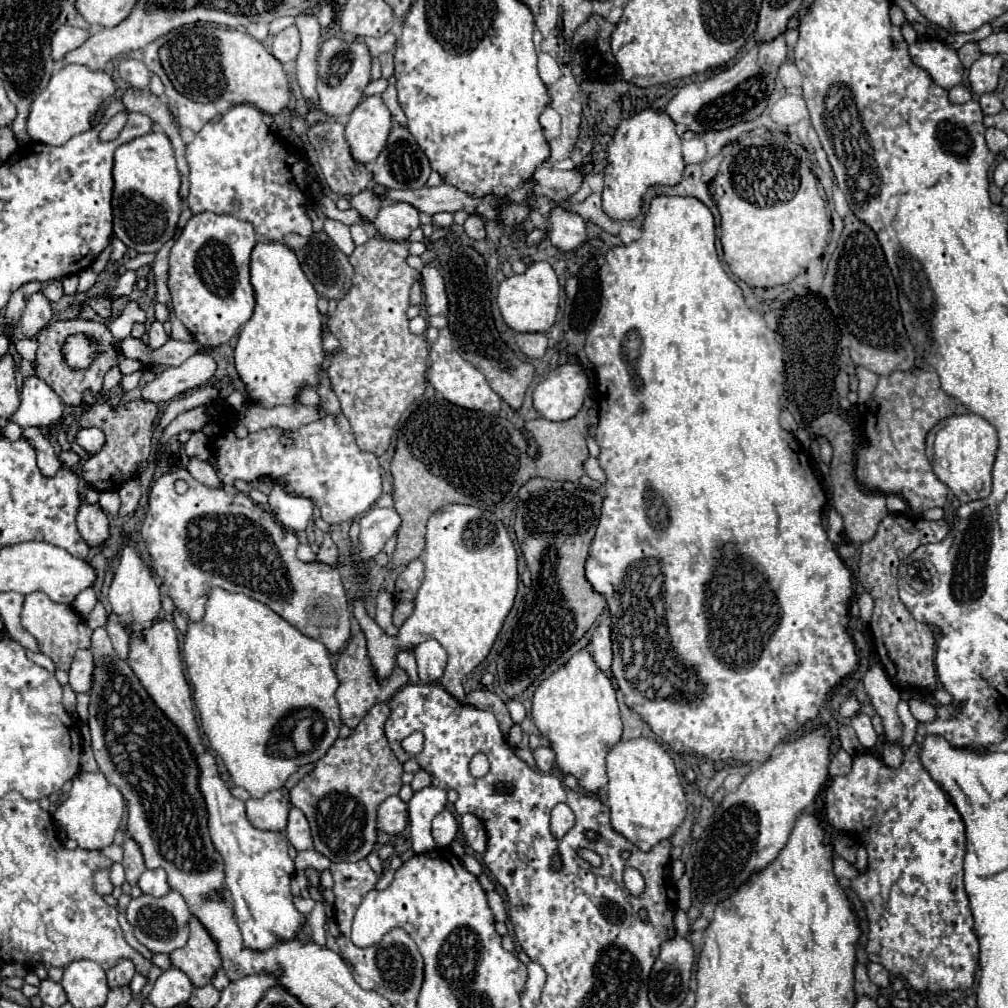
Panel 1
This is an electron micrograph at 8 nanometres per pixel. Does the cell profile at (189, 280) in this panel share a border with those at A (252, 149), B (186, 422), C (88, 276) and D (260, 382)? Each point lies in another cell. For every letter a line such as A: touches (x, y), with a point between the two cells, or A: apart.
A: touches (233, 217)
B: apart
C: apart
D: touches (251, 287)

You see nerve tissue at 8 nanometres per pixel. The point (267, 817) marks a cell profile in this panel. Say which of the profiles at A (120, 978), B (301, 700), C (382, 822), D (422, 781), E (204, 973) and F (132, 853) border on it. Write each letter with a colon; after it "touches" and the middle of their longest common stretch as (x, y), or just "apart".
A: apart
B: touches (267, 793)
C: apart
D: apart
E: apart
F: apart

